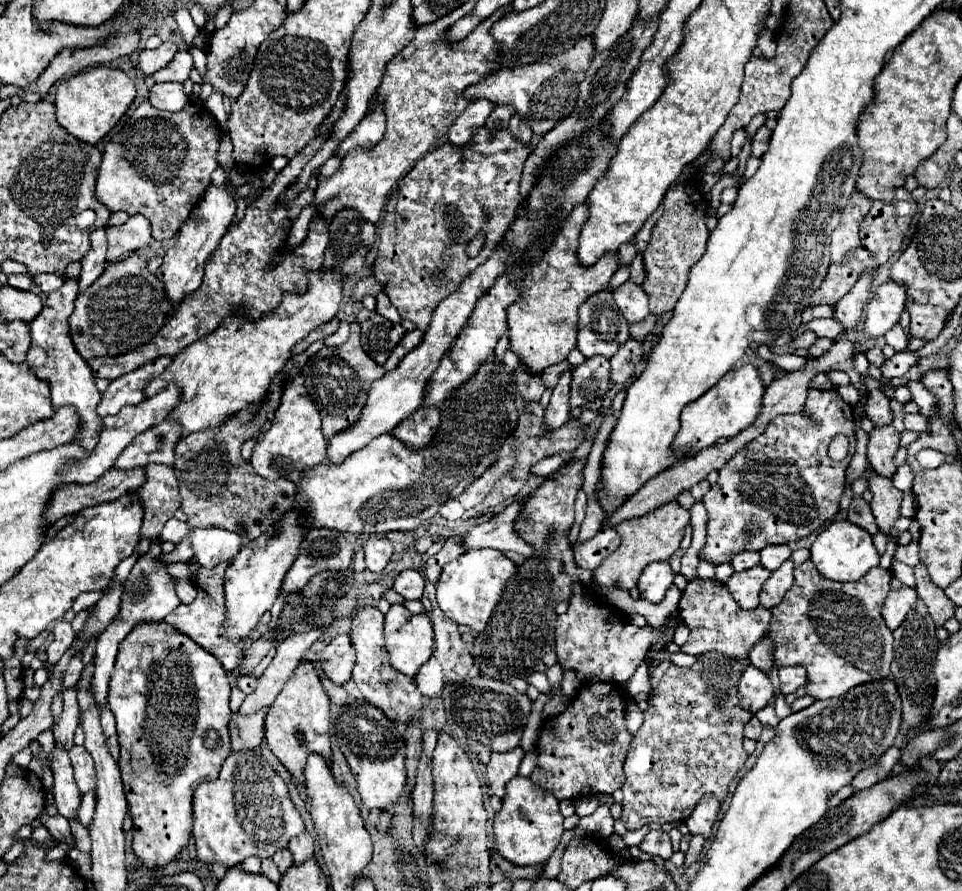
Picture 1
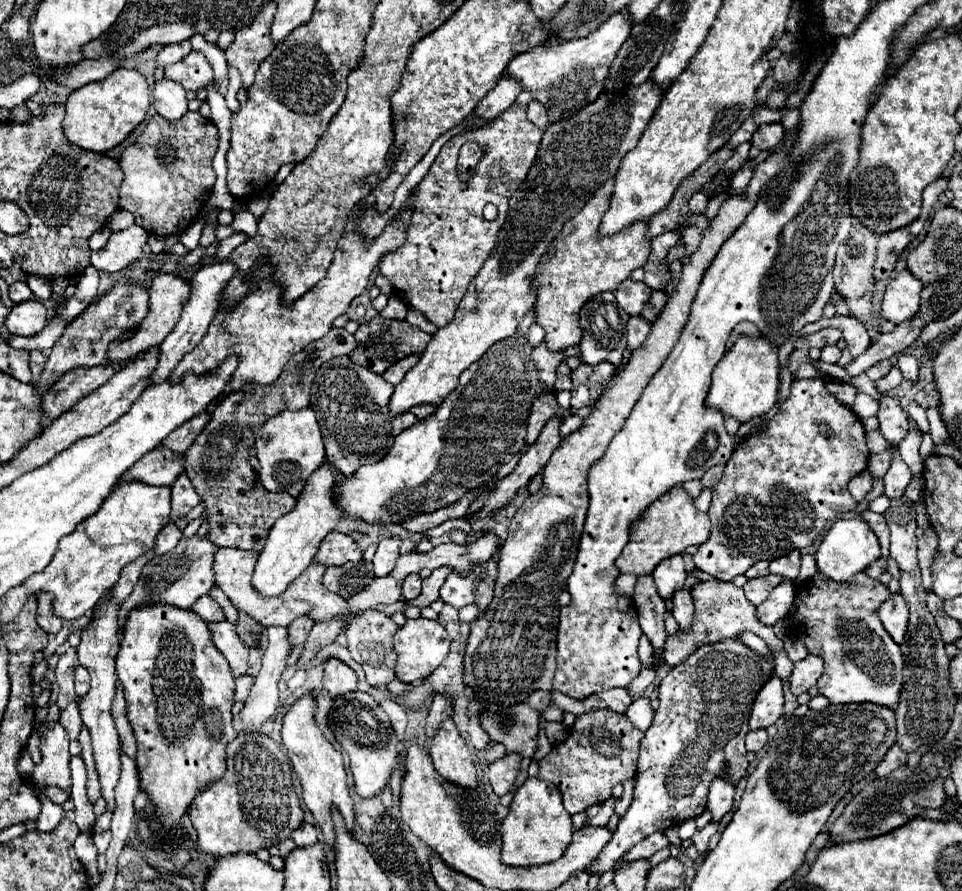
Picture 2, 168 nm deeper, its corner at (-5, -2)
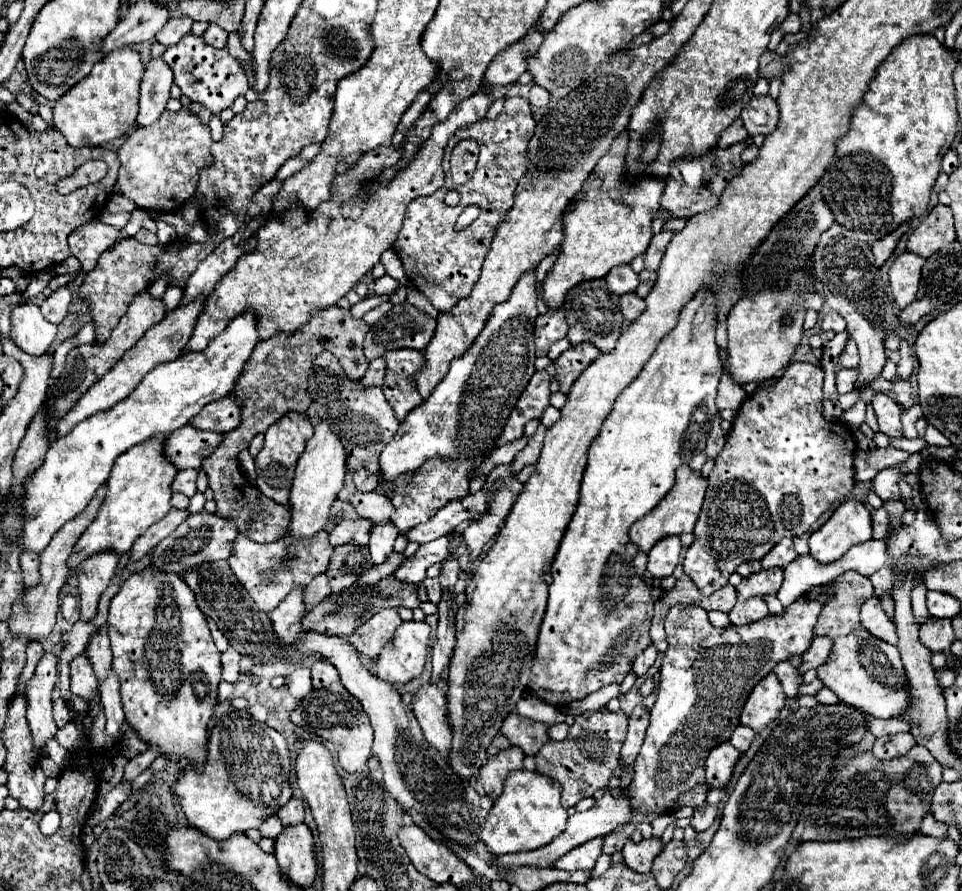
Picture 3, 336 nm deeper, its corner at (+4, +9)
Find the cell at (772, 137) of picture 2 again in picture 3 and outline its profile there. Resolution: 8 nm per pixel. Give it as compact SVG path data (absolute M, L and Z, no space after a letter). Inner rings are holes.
M770 95L752 97L748 107L742 109L742 121L748 133L754 135L770 135L778 123L778 105Z

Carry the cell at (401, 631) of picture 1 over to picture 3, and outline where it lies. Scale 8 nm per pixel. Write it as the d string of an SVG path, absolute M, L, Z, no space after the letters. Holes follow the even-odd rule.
M404 621L376 659L376 675L386 683L408 683L424 669L430 647L430 625L426 621Z

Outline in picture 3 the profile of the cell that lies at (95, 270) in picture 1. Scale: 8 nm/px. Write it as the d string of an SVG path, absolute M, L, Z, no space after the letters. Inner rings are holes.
M62 285L60 289L56 289L42 305L42 315L46 321L58 325L66 315L68 315L68 309L70 309L70 303L72 303L72 289L70 285Z

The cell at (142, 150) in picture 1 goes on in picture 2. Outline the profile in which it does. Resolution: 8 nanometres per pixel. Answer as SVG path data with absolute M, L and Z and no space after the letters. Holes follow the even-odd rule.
M187 112L175 122L161 120L155 114L145 132L119 158L125 174L119 190L119 208L131 212L135 222L151 234L181 236L211 196L217 180L211 166L215 152L217 128L199 112Z

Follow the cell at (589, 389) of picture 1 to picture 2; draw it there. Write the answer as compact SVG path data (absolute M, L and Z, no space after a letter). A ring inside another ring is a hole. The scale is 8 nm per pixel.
M609 362L603 364L579 364L571 372L573 388L571 388L571 408L583 408L583 406L593 406L595 400L601 396L603 388L611 380L615 372L615 366Z

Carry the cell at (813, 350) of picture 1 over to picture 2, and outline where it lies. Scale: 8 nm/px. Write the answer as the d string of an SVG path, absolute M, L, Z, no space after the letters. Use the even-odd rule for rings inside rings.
M825 346L823 348L823 354L821 354L821 360L827 362L827 364L837 364L841 358L841 348L837 346Z

